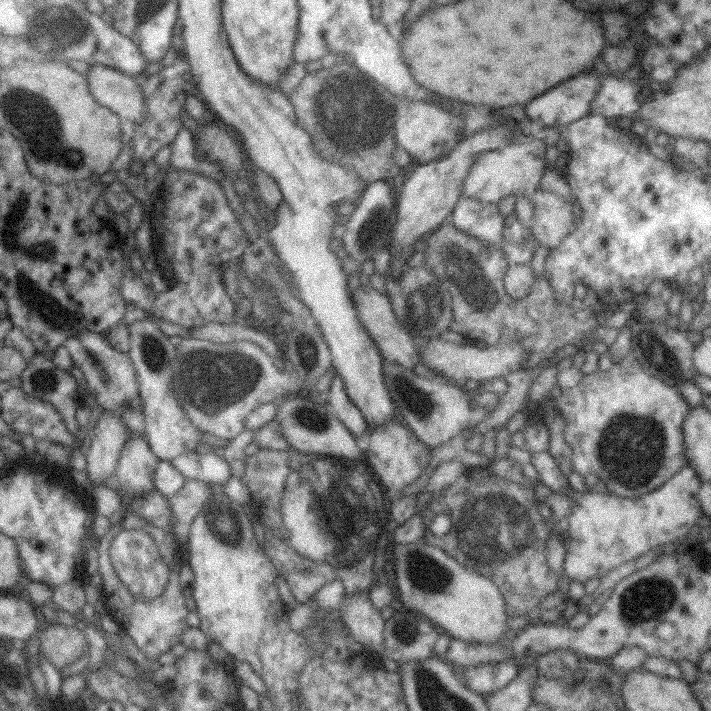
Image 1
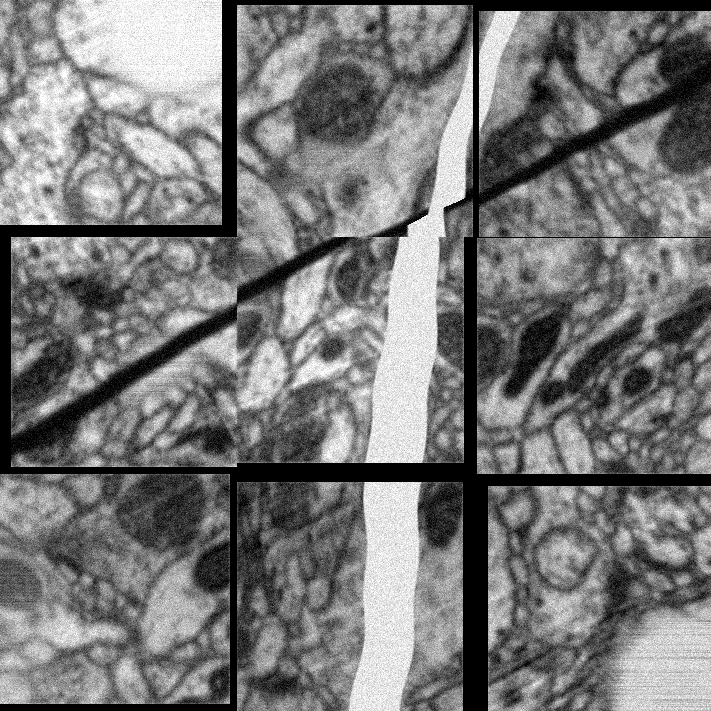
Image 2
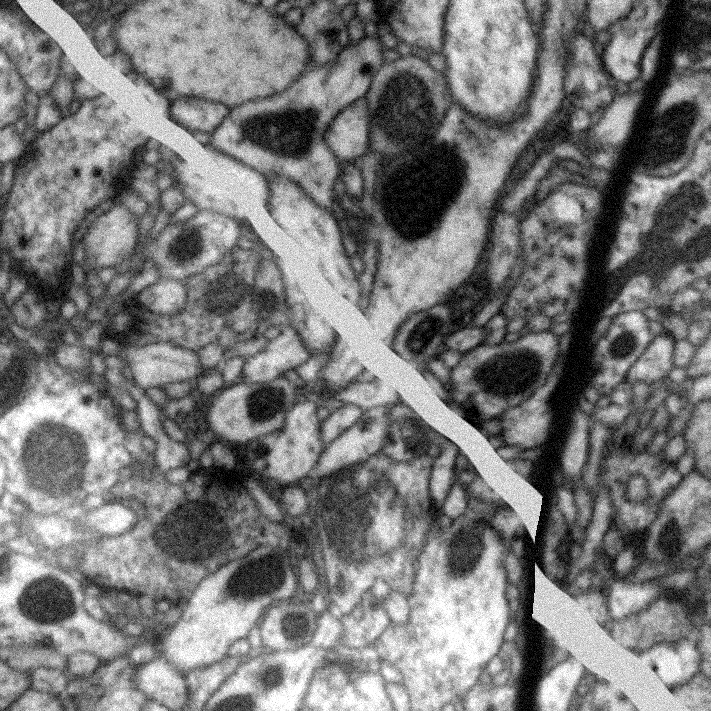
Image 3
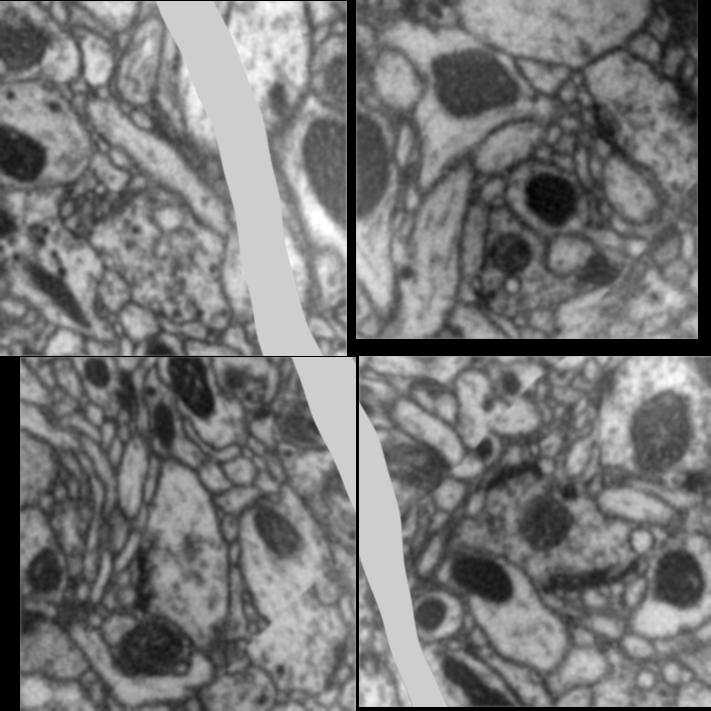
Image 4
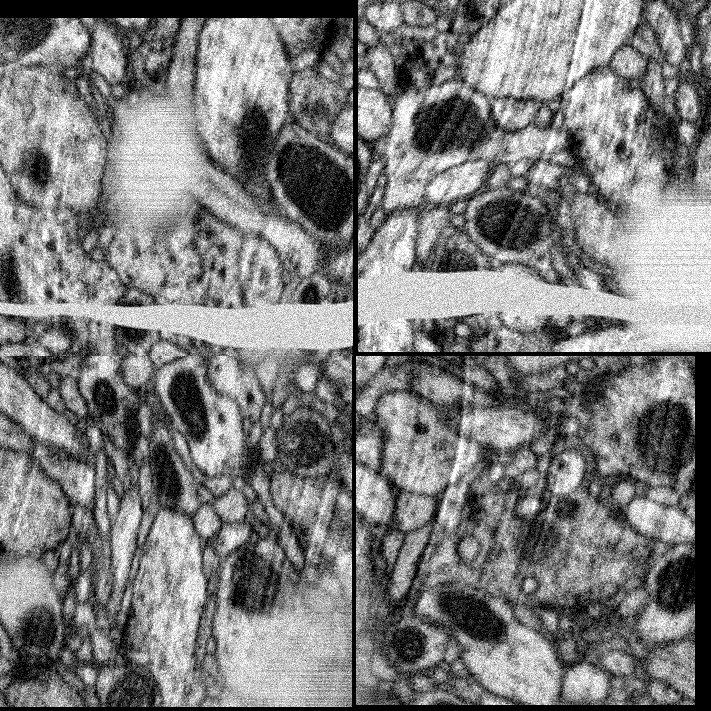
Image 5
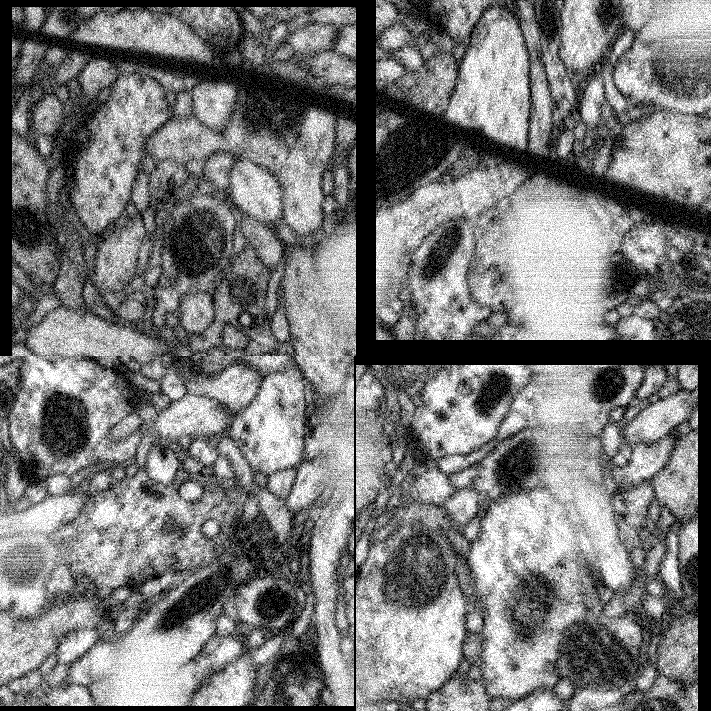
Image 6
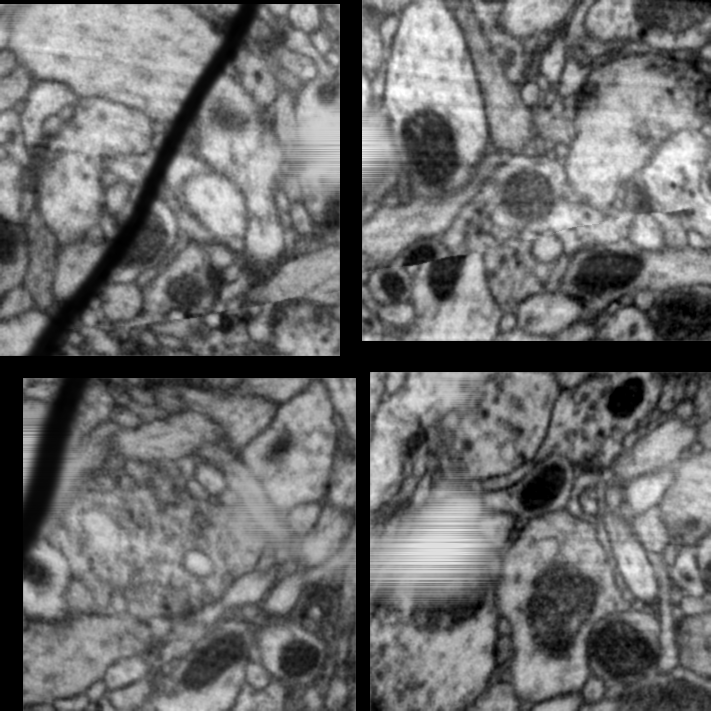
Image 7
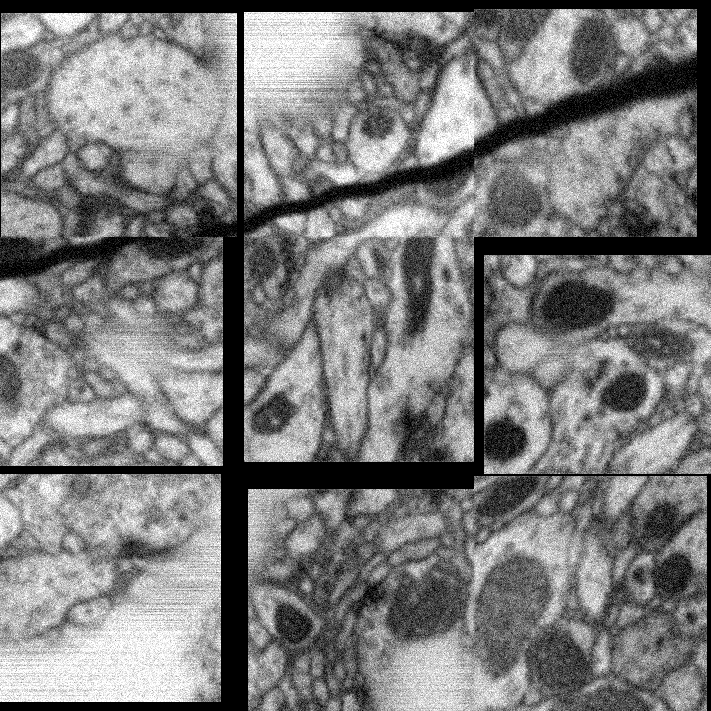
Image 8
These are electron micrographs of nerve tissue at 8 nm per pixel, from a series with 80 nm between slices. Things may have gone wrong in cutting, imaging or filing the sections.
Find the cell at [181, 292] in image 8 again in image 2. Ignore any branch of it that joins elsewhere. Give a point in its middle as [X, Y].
[181, 255]

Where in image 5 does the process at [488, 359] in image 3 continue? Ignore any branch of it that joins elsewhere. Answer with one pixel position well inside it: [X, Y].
[225, 373]

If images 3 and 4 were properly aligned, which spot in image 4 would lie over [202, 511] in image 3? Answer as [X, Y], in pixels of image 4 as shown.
[528, 501]

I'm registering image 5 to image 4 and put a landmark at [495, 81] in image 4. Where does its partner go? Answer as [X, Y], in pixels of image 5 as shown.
[470, 125]

